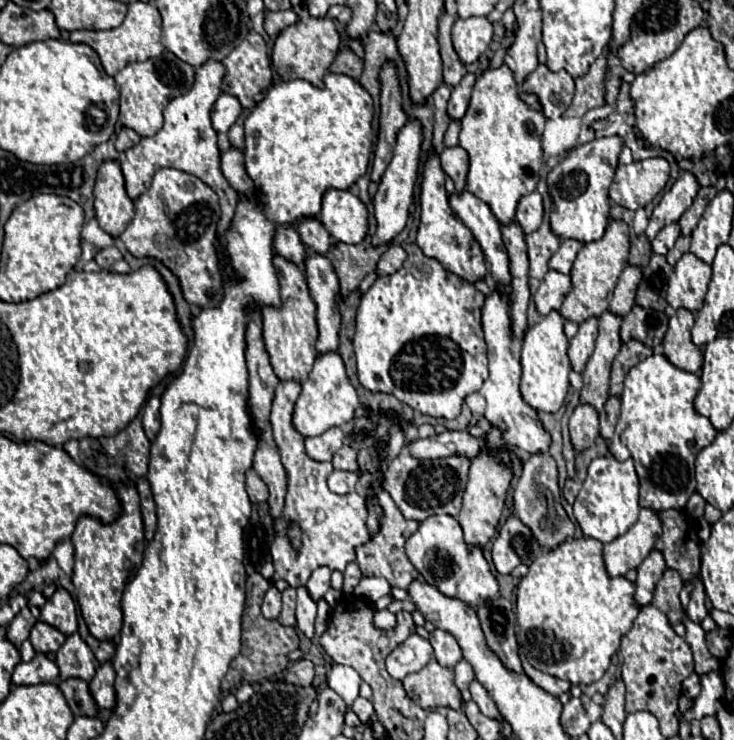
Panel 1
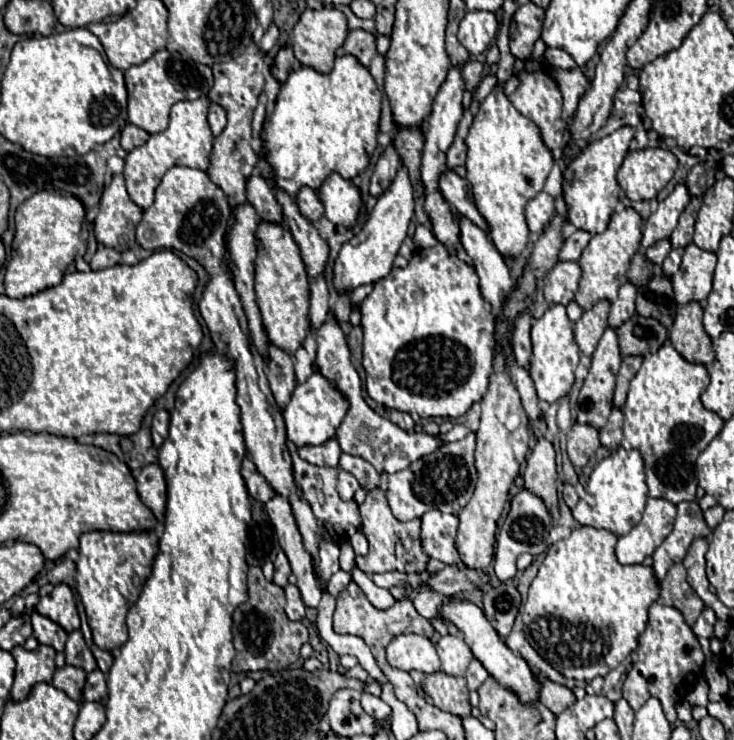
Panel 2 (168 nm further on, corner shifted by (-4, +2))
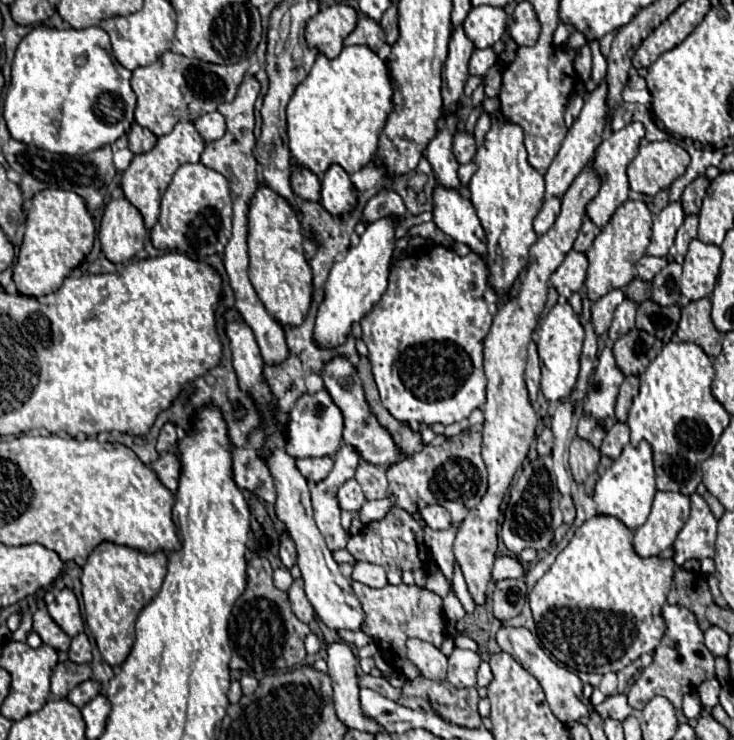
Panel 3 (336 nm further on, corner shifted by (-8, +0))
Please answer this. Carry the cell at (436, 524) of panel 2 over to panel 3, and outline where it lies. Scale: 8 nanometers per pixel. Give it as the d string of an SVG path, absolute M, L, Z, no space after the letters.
M431 505L431 507L425 507L421 511L421 515L431 529L449 529L451 527L451 515L445 507Z

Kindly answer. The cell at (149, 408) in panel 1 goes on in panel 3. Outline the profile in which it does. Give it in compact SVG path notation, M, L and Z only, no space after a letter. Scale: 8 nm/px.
M165 423L165 427L159 433L159 439L157 439L157 451L161 451L161 455L163 455L167 451L173 451L175 447L177 447L177 431L175 431L175 425Z

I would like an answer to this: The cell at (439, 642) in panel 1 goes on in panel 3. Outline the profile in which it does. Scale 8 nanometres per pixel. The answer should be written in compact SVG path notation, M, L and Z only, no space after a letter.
M455 647L449 657L447 681L455 687L477 687L475 679L477 679L479 663L481 663L479 653Z

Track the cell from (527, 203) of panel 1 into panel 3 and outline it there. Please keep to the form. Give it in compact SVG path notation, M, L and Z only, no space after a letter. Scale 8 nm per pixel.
M547 197L543 201L543 207L541 207L539 215L535 217L535 233L537 235L543 235L547 229L551 229L551 225L555 223L555 219L559 215L559 207L561 207L561 201L557 197Z

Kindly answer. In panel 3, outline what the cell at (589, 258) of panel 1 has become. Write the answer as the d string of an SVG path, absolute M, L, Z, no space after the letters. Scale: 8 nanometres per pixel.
M625 201L609 219L609 223L601 229L601 235L595 239L591 249L587 251L589 269L585 279L587 297L597 301L611 289L623 289L635 277L635 263L645 255L651 237L653 215L643 201Z

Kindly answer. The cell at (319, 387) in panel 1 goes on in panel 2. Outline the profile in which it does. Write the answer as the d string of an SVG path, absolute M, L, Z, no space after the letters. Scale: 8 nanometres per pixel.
M315 371L305 383L295 387L291 401L283 411L287 439L291 439L297 447L321 445L335 435L337 427L341 425L343 417L347 415L347 409L349 409L347 397L343 397L343 393L339 393L339 389L335 389L335 385L331 385L331 381L327 381L327 377L323 377L319 371Z

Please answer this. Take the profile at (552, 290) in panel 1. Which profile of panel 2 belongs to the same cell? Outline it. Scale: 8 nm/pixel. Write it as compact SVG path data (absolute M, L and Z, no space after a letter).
M559 261L545 277L545 301L569 305L577 293L577 285L581 279L581 267L571 261Z

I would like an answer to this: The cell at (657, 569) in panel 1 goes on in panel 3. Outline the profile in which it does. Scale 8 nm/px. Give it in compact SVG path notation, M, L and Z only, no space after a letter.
M697 493L691 495L691 517L679 531L675 541L675 563L683 565L687 559L707 559L715 555L717 519Z

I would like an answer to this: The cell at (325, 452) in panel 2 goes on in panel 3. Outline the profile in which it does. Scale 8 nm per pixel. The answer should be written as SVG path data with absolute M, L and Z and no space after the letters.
M311 457L311 459L297 459L295 461L297 469L309 483L317 483L319 479L325 479L333 467L331 457Z

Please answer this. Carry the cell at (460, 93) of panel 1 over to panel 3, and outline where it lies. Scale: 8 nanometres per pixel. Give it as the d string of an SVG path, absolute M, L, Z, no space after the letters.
M491 47L475 49L473 55L471 55L471 61L469 61L469 73L483 77L487 73L487 69L497 65L497 63L499 63L499 57Z

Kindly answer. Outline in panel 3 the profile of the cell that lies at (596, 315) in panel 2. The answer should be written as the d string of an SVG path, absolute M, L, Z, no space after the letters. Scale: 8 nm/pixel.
M615 289L591 305L591 319L593 319L593 327L595 327L597 335L607 333L611 319L613 319L613 313L623 299L625 299L625 293L621 289Z

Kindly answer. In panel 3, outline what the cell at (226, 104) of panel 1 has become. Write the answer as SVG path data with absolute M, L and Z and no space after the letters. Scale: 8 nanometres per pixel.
M217 111L199 117L193 125L195 125L195 129L199 131L199 135L203 137L205 143L211 143L215 139L221 139L225 135L225 129L227 129L223 115L217 113Z

